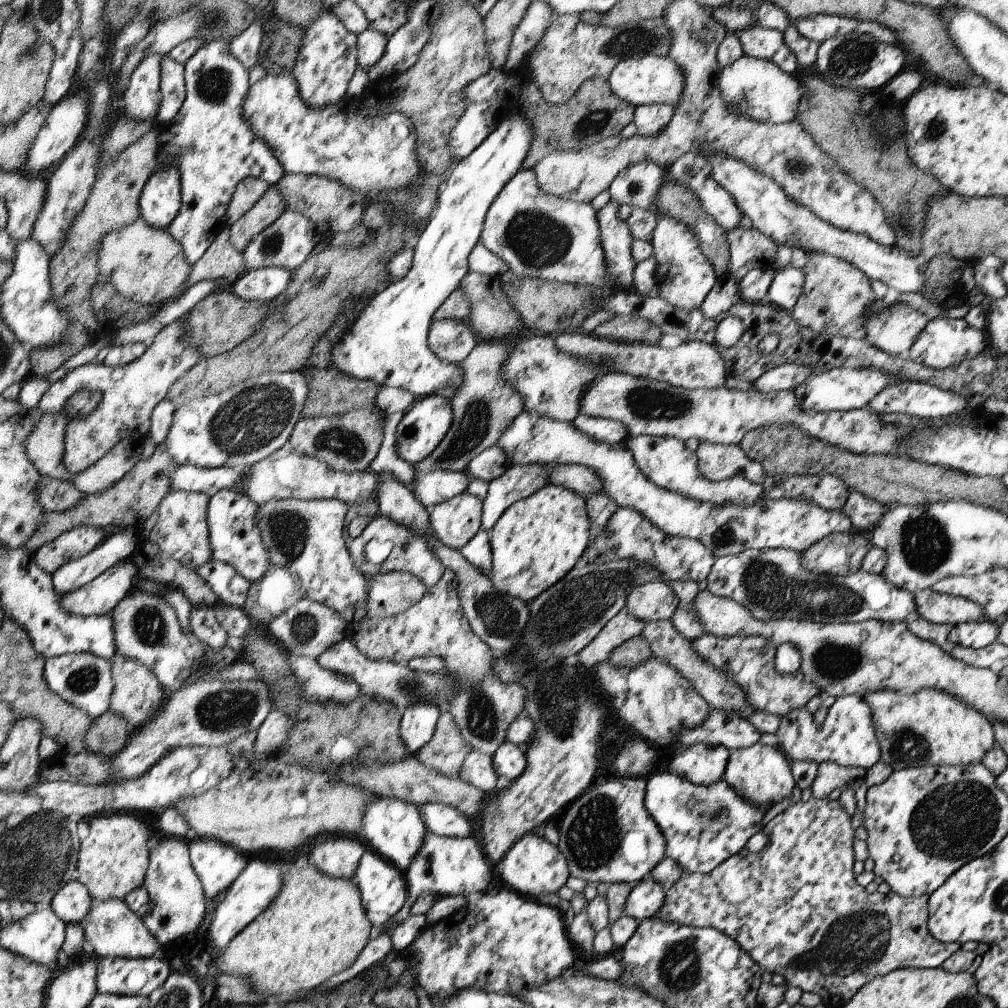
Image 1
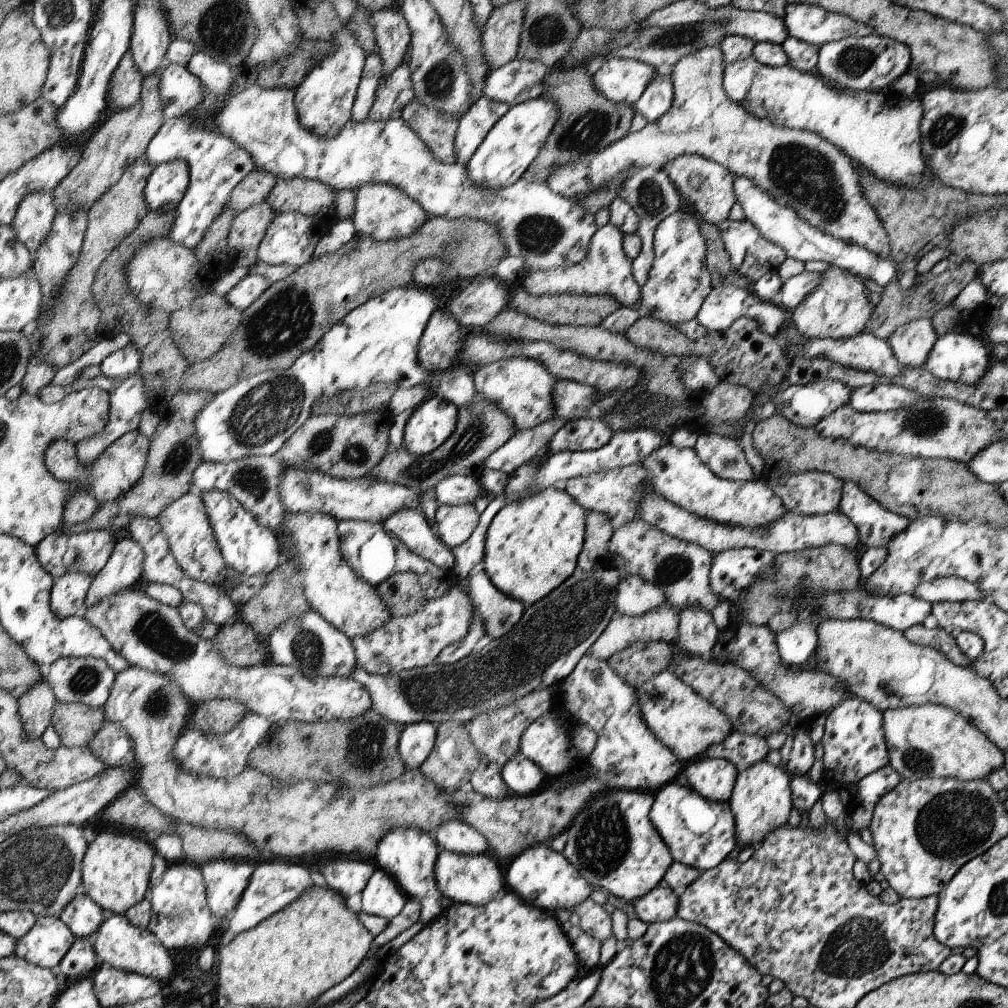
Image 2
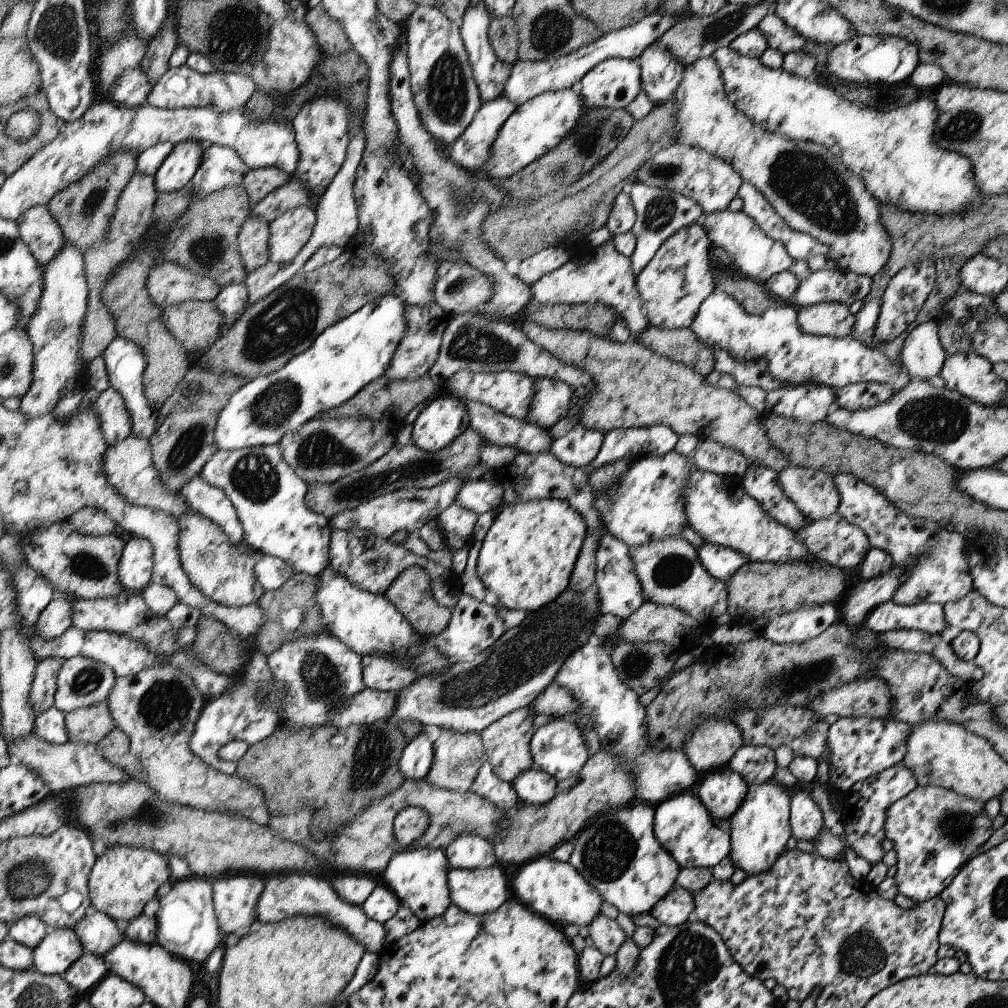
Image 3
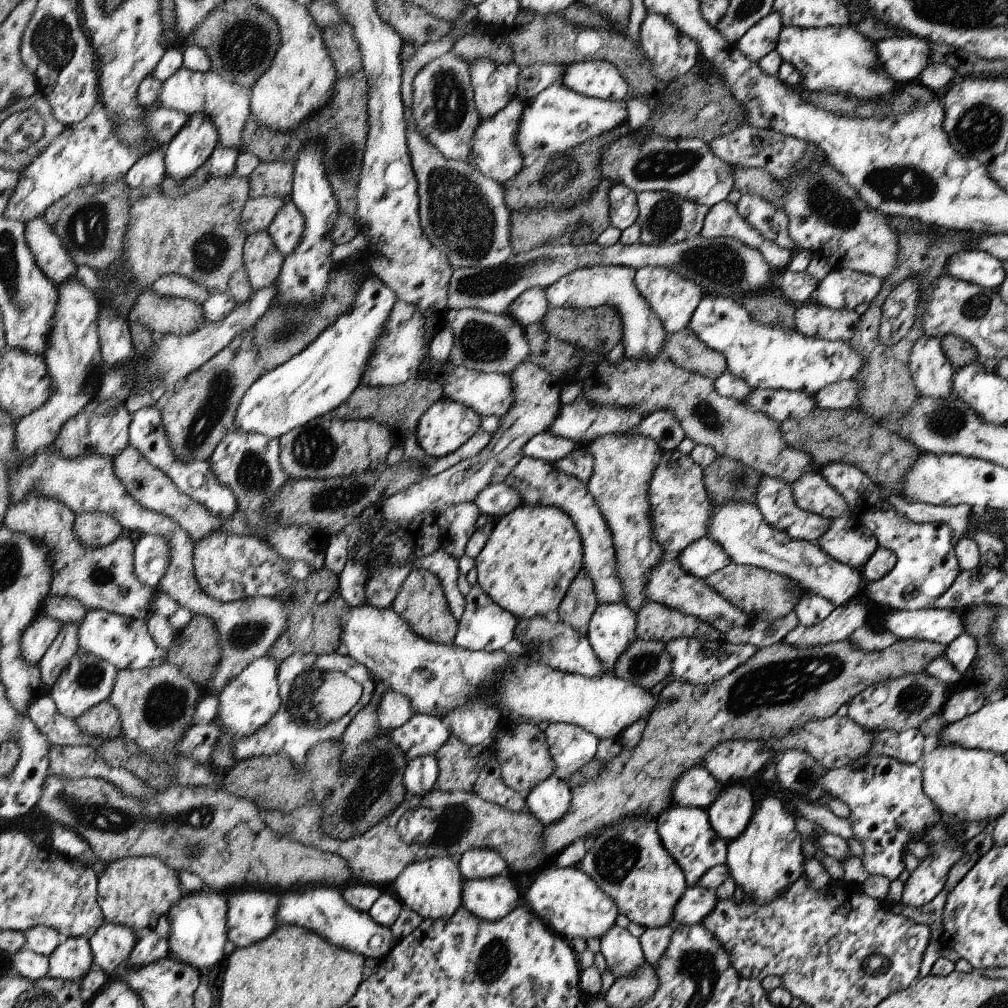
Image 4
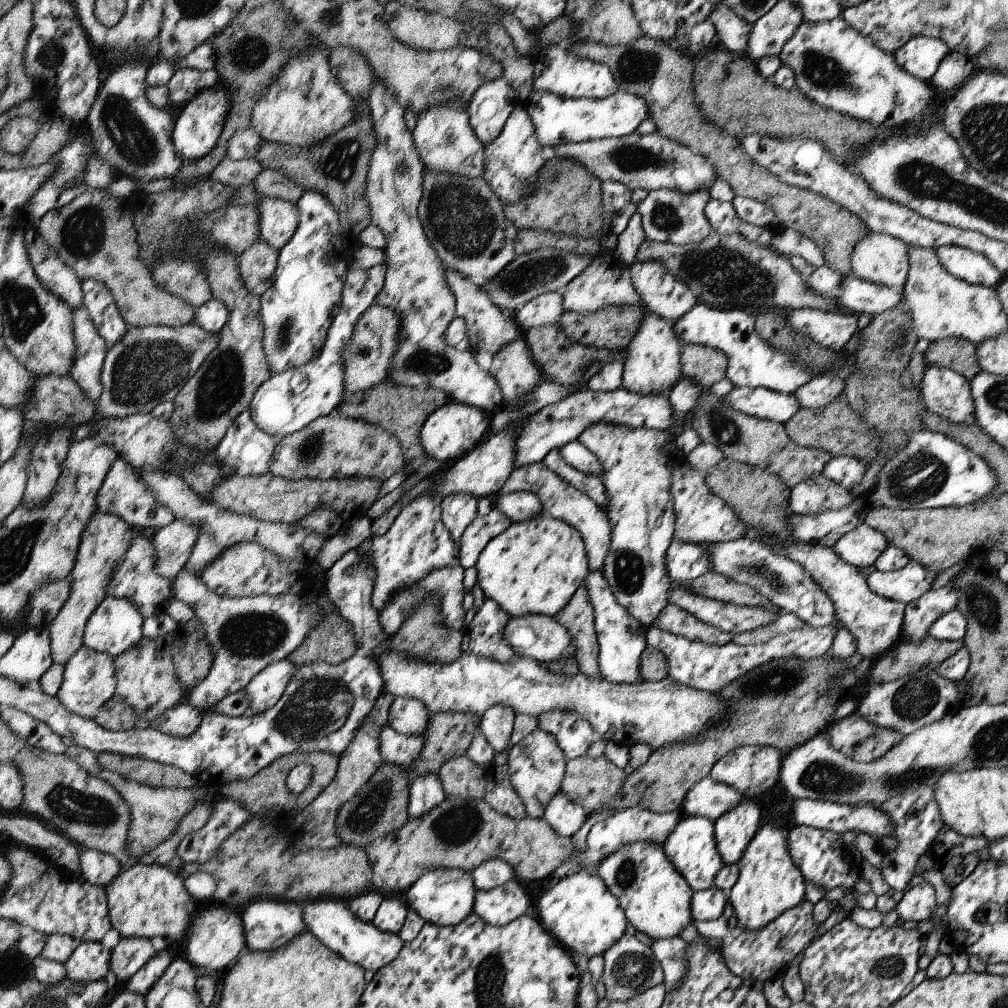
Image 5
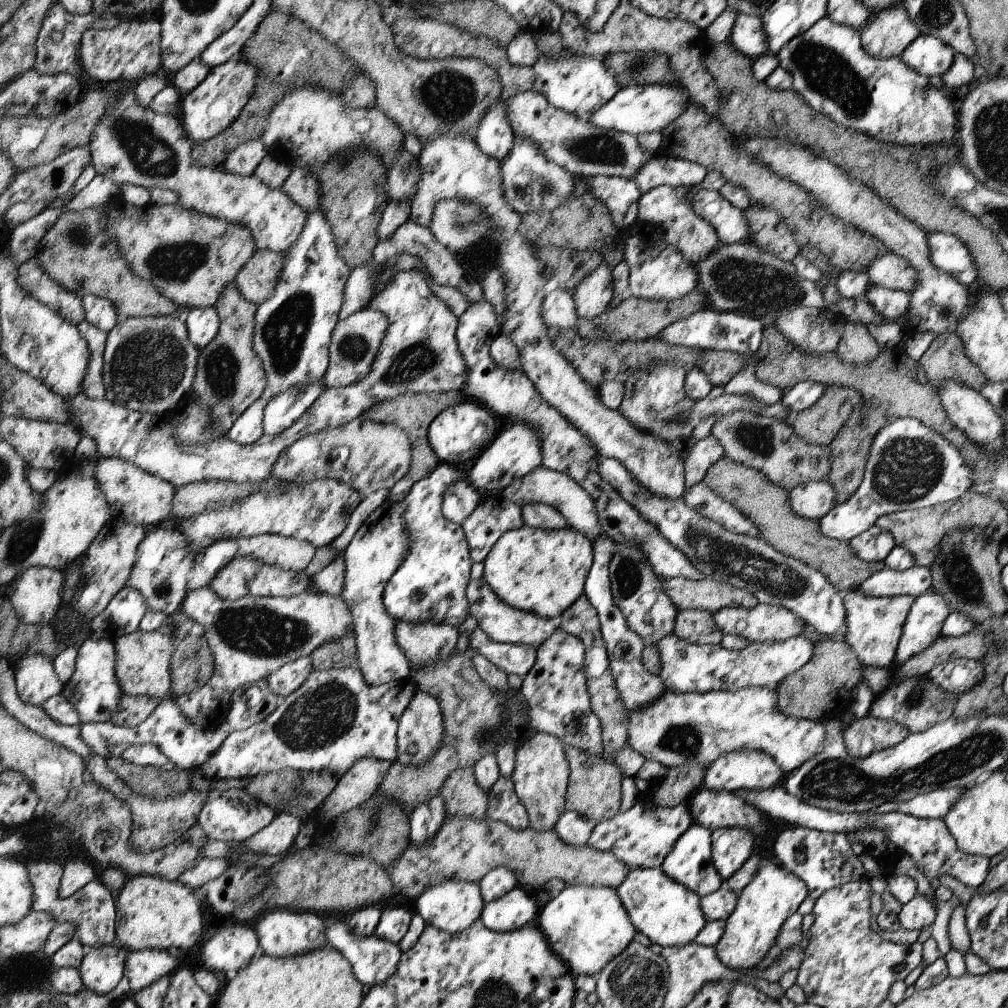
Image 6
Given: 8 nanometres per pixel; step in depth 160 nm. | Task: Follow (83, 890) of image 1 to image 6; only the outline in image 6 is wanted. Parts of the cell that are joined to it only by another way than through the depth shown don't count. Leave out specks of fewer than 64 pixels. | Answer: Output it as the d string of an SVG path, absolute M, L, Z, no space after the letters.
M152 948L130 951L125 968L130 990L140 992L142 988L150 986L150 982L154 984L158 978L174 973L178 968L176 959L174 952L168 950Z

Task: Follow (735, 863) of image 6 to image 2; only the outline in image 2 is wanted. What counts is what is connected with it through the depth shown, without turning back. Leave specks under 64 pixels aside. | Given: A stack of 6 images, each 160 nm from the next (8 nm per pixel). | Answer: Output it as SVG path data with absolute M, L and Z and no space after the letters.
M701 756L685 762L681 780L708 800L729 802L737 775L730 760Z

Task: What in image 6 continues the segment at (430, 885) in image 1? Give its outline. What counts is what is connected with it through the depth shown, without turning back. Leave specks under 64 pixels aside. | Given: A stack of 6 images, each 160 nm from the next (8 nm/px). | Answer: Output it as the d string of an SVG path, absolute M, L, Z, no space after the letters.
M516 886L500 896L498 900L485 902L481 919L486 928L496 932L510 932L528 925L538 914L538 908L534 900L522 890L522 886Z

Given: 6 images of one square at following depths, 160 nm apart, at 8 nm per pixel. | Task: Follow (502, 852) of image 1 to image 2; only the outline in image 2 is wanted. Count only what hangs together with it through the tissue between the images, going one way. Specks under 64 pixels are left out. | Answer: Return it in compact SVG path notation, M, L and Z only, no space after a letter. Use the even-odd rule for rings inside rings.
M420 507L398 510L389 520L384 520L383 526L389 535L440 569L451 569L457 563L452 550L442 543ZM610 562L600 565L592 572L578 567L561 587L550 592L545 599L530 605L524 612L524 604L520 600L505 596L494 587L483 567L475 567L468 576L468 596L473 604L473 614L479 614L484 622L484 634L493 639L490 644L486 644L480 652L472 652L450 665L433 663L396 674L368 674L358 665L351 678L372 694L372 712L390 722L404 726L416 722L432 722L436 726L447 721L469 723L480 712L497 711L498 708L514 704L514 700L522 699L522 696L530 695L530 692L548 689L552 684L567 679L609 627L612 616L617 611L620 578L621 572ZM688 606L679 612L680 635L676 642L680 644L680 650L686 652L686 656L710 655L720 632L712 614L700 606Z

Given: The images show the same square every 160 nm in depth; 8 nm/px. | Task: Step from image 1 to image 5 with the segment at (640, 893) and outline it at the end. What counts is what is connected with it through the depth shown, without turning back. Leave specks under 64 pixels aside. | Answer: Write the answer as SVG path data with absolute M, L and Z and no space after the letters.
M714 887L702 891L694 891L692 901L693 922L698 924L717 920L720 916L723 916L728 900L721 889Z

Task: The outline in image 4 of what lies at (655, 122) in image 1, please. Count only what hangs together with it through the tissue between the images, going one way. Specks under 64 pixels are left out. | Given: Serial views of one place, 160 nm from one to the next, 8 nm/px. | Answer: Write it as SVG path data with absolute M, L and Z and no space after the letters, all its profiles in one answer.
M647 10L645 19L640 25L638 44L641 45L645 55L651 60L653 73L664 84L670 84L681 74L686 74L698 63L698 60L701 60L699 42L687 34L681 33L680 29L662 13L651 13Z

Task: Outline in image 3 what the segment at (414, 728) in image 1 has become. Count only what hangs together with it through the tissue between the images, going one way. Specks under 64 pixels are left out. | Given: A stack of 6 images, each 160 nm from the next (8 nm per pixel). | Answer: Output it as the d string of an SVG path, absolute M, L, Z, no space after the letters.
M423 728L423 731L415 739L404 744L399 760L399 769L405 780L424 779L433 766L434 754L436 754L436 745L430 742L430 738Z

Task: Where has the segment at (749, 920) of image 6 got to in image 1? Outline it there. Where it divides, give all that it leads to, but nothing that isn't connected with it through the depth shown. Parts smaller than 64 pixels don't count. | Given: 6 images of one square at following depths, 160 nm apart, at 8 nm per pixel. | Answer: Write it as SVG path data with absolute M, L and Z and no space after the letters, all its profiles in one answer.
M760 741L745 749L731 753L723 778L737 792L766 814L768 809L792 794L796 781L791 773L791 762L777 747L764 745Z

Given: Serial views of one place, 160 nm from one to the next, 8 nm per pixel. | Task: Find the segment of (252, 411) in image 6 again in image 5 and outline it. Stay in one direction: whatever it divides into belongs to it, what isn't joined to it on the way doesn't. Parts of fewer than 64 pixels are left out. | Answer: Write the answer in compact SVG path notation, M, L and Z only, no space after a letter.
M247 409L245 412L242 412L241 415L237 416L237 420L234 420L225 439L223 439L221 444L218 444L218 447L214 450L214 458L220 465L230 468L234 475L260 478L260 476L270 473L272 456L274 456L276 446L280 440L280 437L267 434L258 428L258 426L254 424L252 416L250 416L250 410Z

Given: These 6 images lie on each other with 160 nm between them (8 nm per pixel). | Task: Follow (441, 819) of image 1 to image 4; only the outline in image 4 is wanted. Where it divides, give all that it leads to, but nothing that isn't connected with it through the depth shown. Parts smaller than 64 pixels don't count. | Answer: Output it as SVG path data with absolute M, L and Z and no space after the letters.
M488 848L470 849L458 864L465 881L494 878L507 868L502 851Z

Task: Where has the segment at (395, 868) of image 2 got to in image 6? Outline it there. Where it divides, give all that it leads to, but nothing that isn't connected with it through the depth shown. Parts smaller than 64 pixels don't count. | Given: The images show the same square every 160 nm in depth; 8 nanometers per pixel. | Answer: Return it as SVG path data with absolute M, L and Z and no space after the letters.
M450 878L450 880L435 881L426 888L416 900L414 900L414 910L426 920L430 925L446 931L450 934L465 931L470 924L474 924L481 918L485 908L484 897L481 895L480 884L476 882L466 882Z

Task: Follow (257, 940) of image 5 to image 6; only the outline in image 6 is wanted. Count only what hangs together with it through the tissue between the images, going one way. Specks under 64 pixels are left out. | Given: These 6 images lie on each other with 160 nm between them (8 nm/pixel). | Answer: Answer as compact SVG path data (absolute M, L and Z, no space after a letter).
M278 908L266 912L252 927L260 937L260 952L274 957L302 955L328 944L325 917L319 913Z

